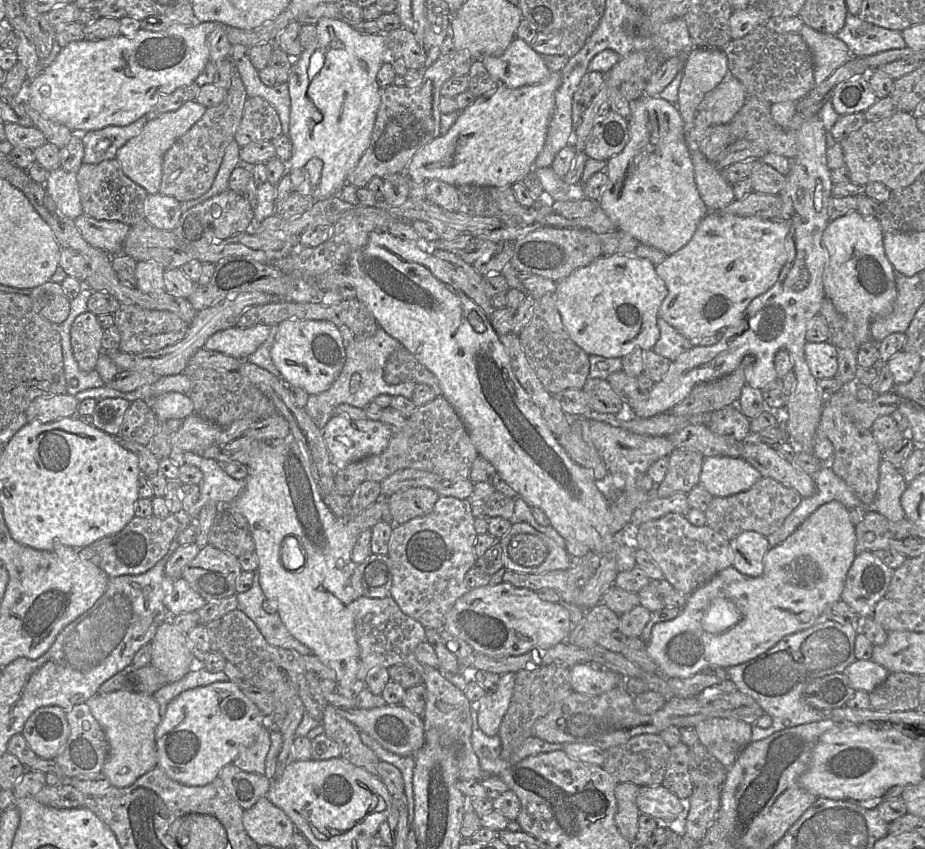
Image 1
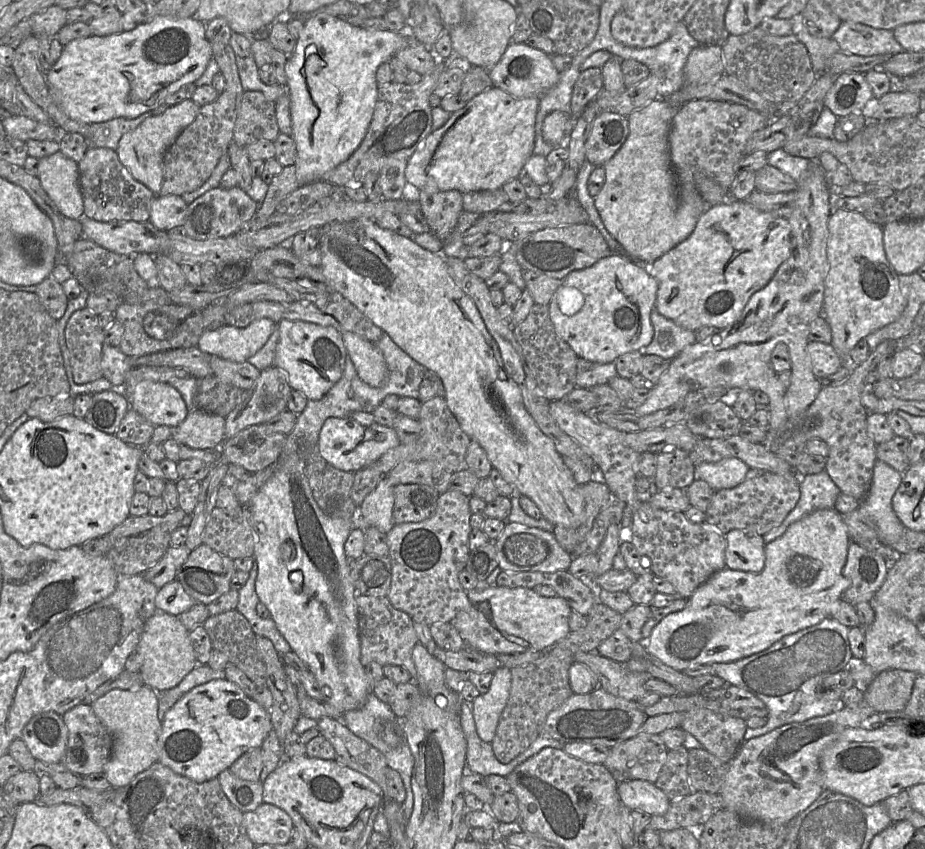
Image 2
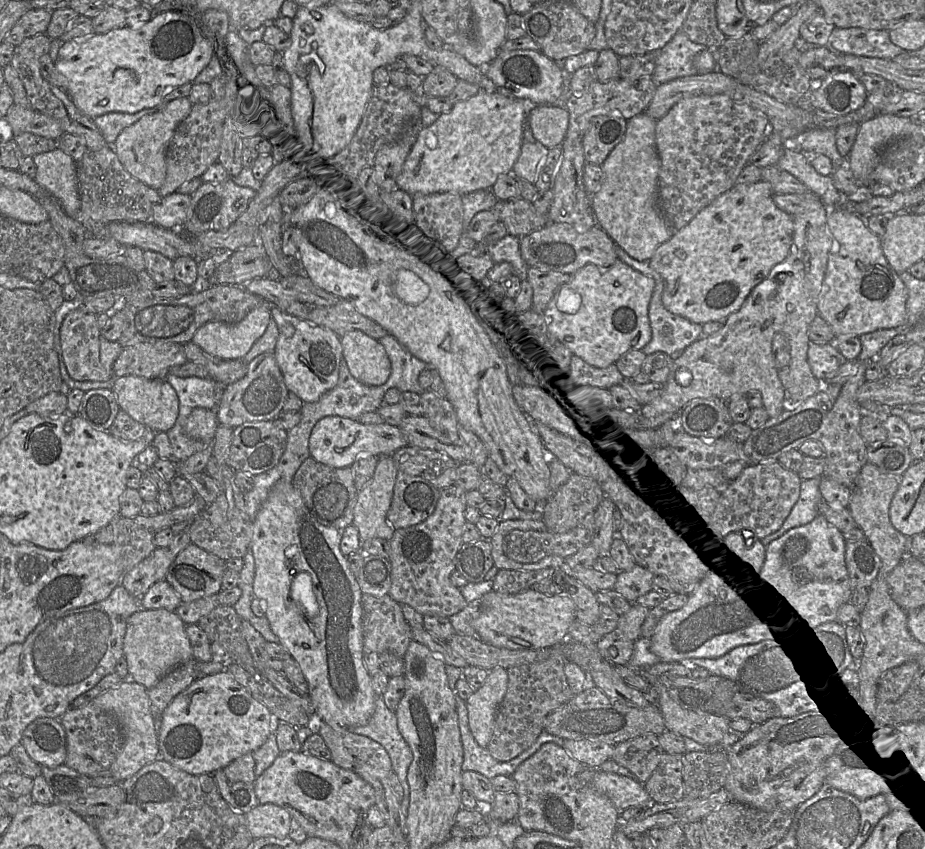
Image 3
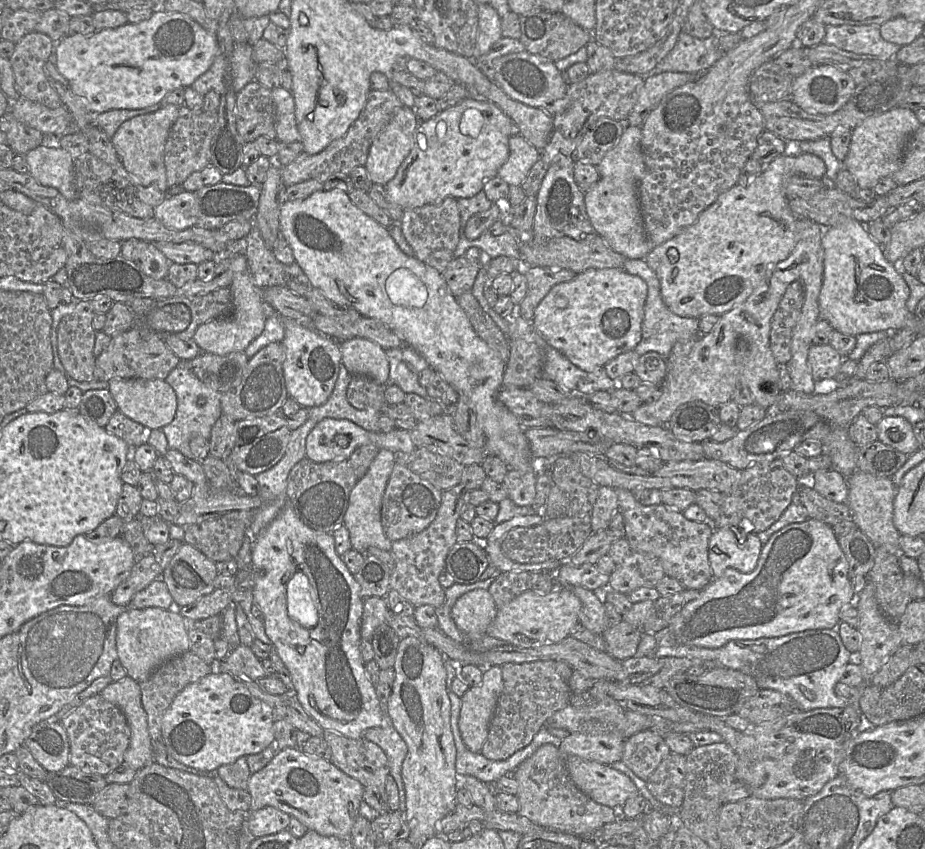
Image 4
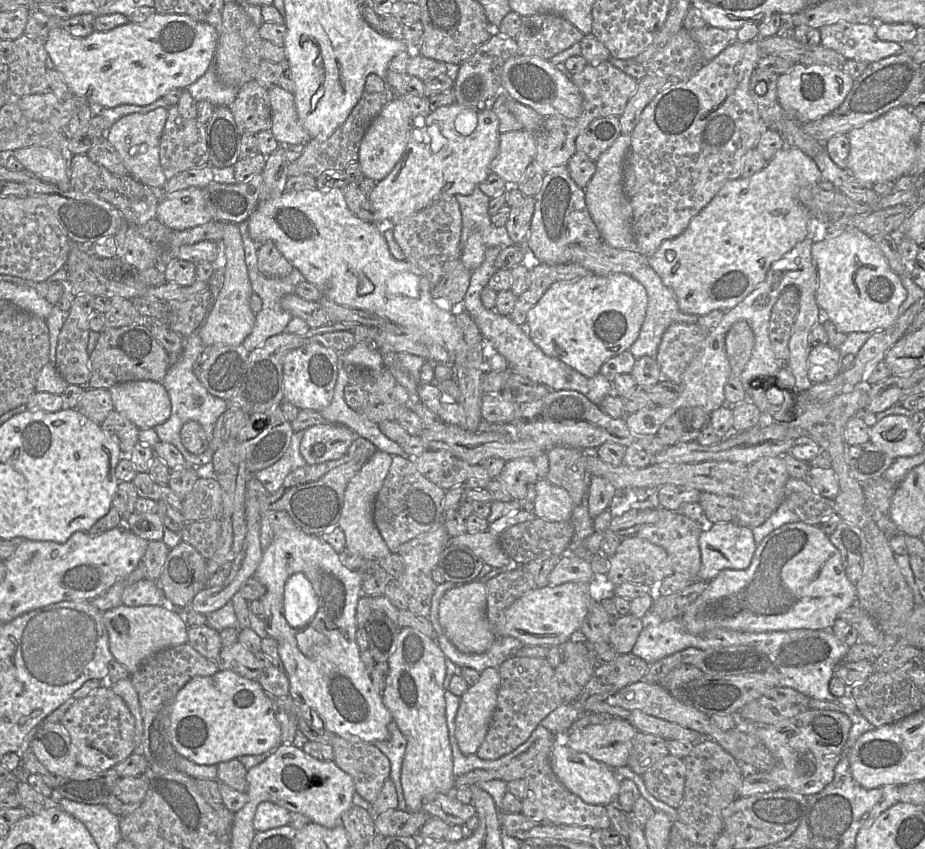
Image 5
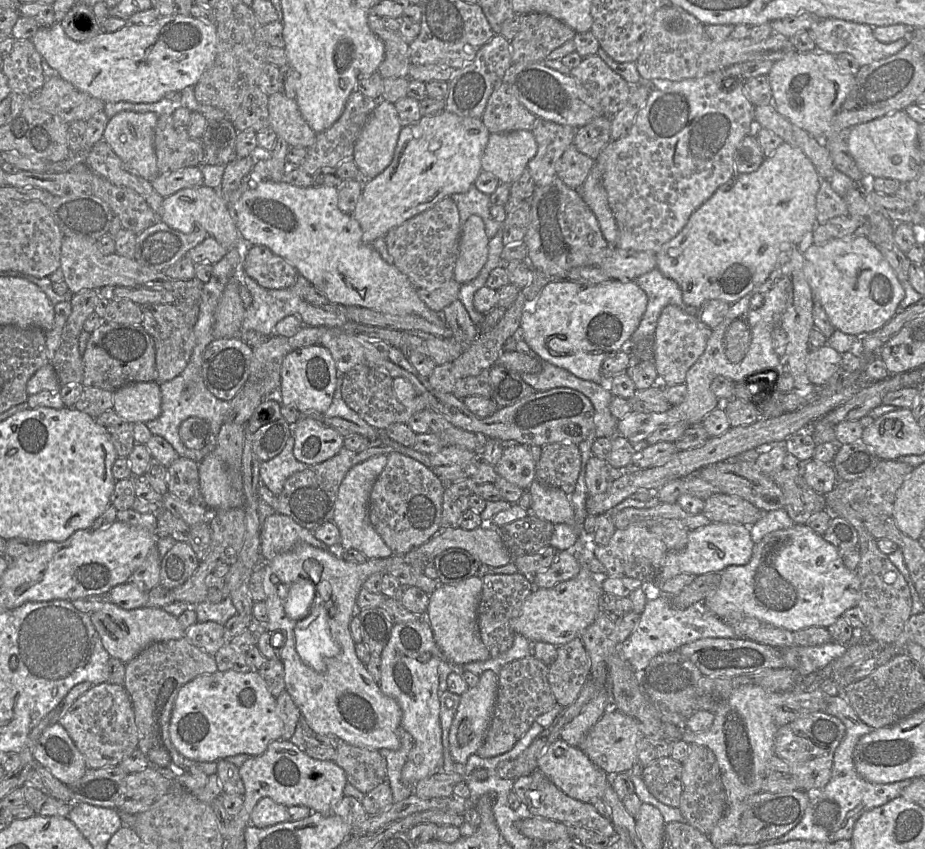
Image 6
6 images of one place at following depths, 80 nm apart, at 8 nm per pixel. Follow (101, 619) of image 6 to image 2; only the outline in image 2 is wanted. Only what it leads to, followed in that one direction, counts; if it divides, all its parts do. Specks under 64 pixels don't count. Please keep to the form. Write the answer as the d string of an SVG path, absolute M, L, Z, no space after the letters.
M157 611L146 621L135 650L141 657L139 672L145 685L155 691L168 690L177 686L197 665L189 632L176 616L163 611Z

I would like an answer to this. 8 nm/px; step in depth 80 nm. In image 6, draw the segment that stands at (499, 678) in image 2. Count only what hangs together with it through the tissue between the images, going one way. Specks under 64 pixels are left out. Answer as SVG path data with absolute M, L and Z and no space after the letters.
M486 670L479 676L476 686L460 695L460 703L448 735L450 754L455 762L466 763L469 756L475 754L483 744L494 712L497 687L498 675L492 670Z

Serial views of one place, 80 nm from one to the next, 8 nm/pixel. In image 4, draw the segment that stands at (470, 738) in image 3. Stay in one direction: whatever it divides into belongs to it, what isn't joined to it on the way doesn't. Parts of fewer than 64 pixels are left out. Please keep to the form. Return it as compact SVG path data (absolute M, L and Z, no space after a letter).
M447 691L451 702L450 723L456 746L456 773L458 775L474 776L487 783L491 790L497 794L495 782L502 776L513 773L519 765L530 757L544 744L553 744L560 747L562 739L548 731L548 727L543 726L529 745L515 752L505 760L490 760L480 752L470 751L464 744L458 726L462 701L454 692Z

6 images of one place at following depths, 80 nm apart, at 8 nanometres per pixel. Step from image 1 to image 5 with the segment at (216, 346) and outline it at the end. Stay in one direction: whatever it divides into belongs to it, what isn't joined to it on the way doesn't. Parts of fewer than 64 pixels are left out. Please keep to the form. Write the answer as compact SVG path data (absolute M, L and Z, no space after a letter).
M228 223L225 226L221 242L225 248L227 263L224 269L222 288L207 318L199 328L199 336L205 347L211 345L241 345L244 339L251 333L255 324L255 314L251 310L249 302L254 292L245 263L245 253L239 225Z

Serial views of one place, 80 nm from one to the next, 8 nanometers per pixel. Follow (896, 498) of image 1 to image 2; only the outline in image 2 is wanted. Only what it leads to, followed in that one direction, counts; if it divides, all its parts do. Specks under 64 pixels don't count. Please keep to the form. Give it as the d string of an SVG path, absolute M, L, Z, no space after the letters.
M877 459L870 489L857 509L874 522L878 540L889 547L901 538L906 529L892 507L892 498L902 478L902 473Z

